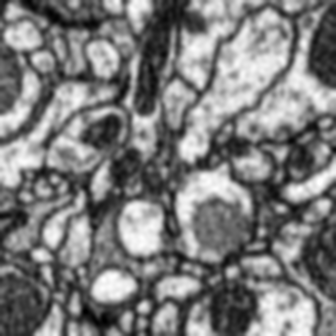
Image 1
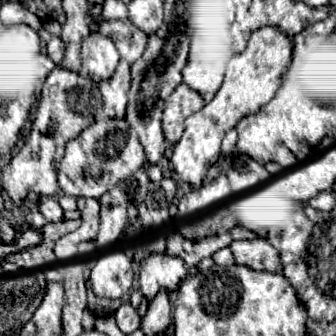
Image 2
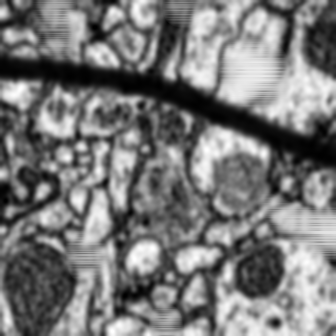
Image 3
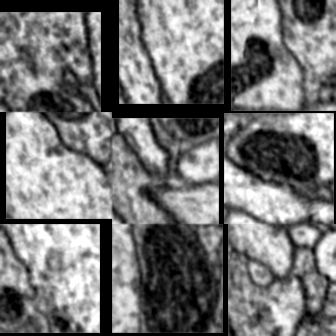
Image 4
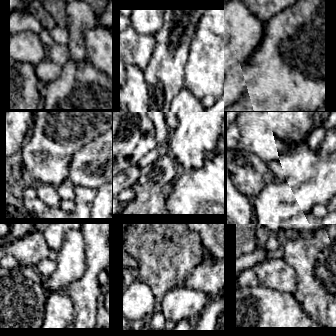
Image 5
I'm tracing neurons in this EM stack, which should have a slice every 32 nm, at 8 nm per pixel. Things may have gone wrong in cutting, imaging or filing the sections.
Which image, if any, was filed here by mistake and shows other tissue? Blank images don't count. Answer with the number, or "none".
4

